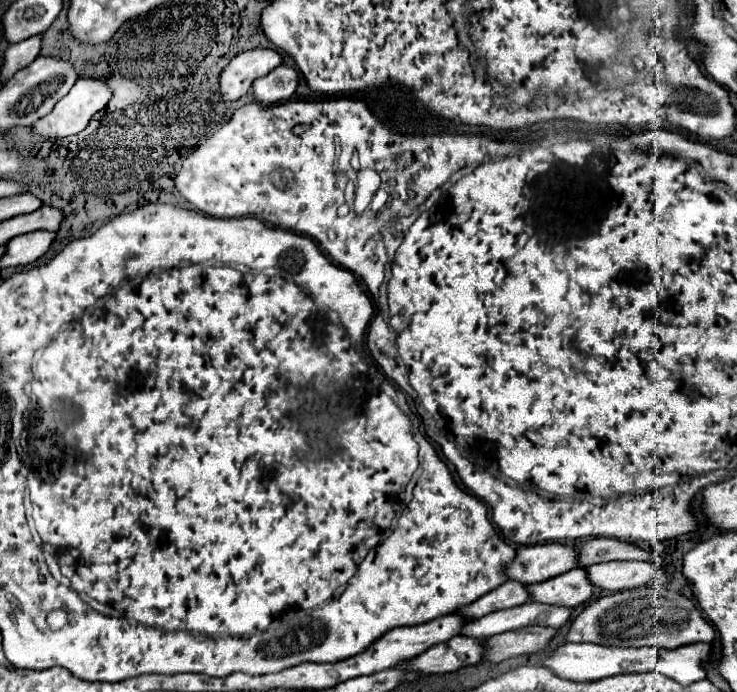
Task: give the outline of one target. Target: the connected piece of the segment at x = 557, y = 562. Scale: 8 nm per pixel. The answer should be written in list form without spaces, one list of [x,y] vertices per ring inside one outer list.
[[[543,543],[521,547],[515,561],[507,567],[507,575],[509,579],[531,585],[557,577],[559,573],[567,573],[575,567],[579,567],[577,547],[563,543]]]

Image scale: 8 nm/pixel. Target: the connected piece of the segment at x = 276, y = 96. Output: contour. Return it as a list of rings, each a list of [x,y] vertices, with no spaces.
[[[287,65],[275,67],[269,75],[253,83],[253,95],[261,105],[273,105],[291,99],[299,85],[299,71]]]

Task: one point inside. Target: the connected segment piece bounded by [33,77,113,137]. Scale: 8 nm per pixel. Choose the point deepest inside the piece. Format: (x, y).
(72, 114)

